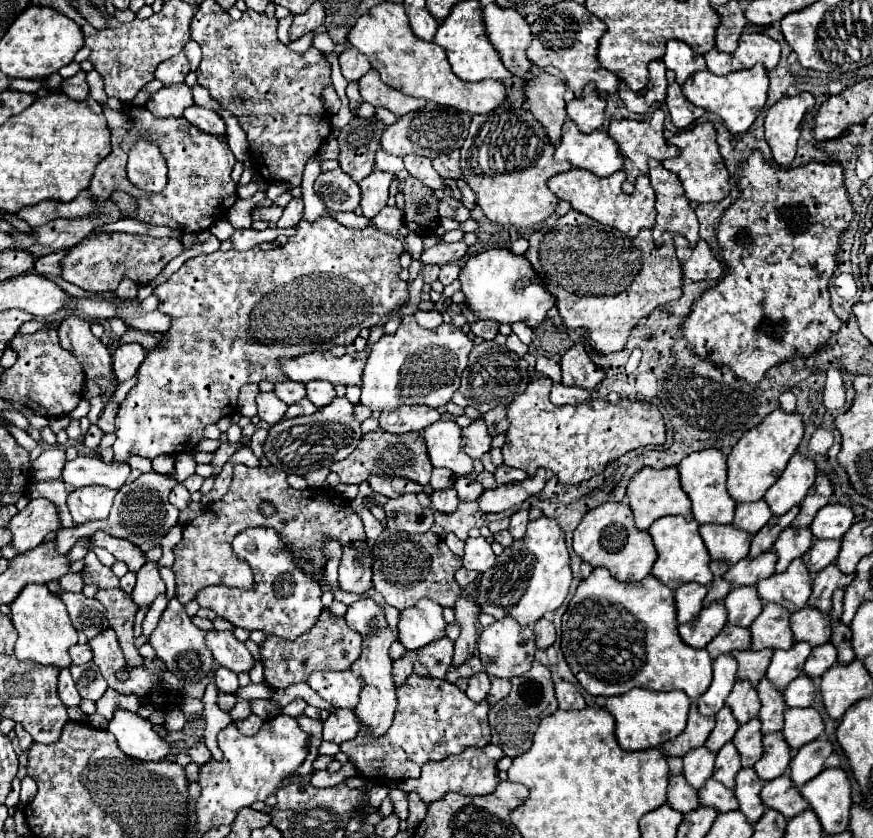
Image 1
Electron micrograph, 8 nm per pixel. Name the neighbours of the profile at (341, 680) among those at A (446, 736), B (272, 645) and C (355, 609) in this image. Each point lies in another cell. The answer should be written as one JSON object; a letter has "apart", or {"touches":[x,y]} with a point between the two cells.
{"A":"apart","B":{"touches":[327,670]},"C":"apart"}

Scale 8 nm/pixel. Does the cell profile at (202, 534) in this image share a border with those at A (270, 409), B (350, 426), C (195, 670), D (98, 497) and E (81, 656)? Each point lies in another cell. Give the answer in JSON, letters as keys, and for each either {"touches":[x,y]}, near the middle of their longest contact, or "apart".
{"A":"apart","B":{"touches":[279,469]},"C":{"touches":[180,599]},"D":"apart","E":"apart"}

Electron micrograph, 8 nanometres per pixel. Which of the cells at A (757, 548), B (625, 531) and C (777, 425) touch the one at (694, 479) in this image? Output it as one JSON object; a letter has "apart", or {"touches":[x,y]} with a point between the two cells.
{"A":"apart","B":"apart","C":{"touches":[726,482]}}

